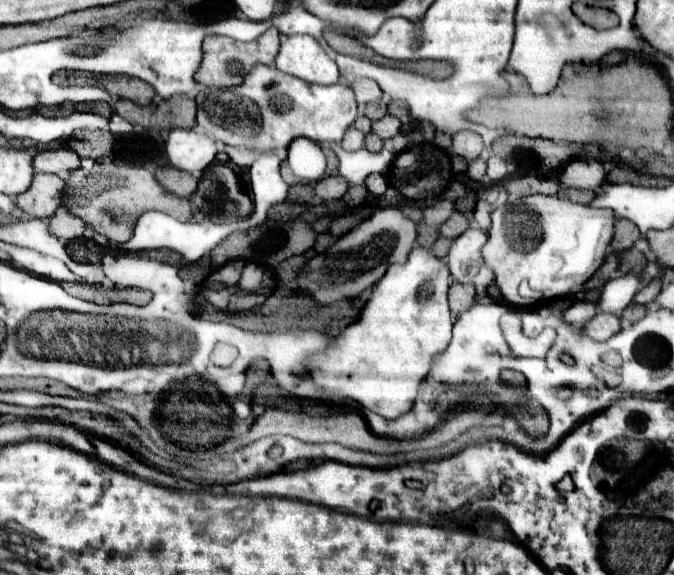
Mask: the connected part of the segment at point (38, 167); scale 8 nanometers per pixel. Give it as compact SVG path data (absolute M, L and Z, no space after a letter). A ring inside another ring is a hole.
M69 149L43 151L33 157L35 173L55 173L59 177L65 177L69 171L77 167L81 167L81 157Z

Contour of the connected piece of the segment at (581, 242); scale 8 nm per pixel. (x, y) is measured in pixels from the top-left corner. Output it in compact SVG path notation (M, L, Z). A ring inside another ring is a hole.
M531 195L495 209L491 215L491 221L493 223L489 229L489 239L481 249L483 261L495 273L495 283L501 295L511 305L527 307L541 299L553 299L553 297L581 291L583 283L601 267L609 251L611 225L615 223L615 215L609 209L595 209L591 205L579 205L559 197Z

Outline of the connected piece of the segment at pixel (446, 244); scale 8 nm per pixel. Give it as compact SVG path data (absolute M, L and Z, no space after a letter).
M439 237L439 239L433 243L433 247L431 247L431 253L433 253L435 257L443 259L443 257L447 255L447 249L451 247L451 241L453 241L453 239L447 239L447 237Z

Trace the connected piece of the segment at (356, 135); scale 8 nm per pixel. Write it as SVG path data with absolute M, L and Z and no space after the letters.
M351 127L351 129L345 133L345 137L343 137L343 141L341 141L341 147L343 147L345 151L357 151L357 149L363 147L363 139L365 139L365 135L359 133L355 127Z

